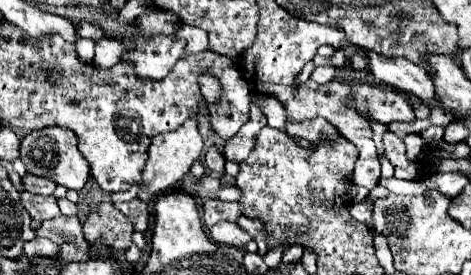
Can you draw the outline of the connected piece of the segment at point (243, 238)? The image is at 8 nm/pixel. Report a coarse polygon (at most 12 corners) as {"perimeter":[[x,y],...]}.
{"perimeter":[[219,222],[209,230],[213,242],[243,248],[251,234],[235,222]]}

